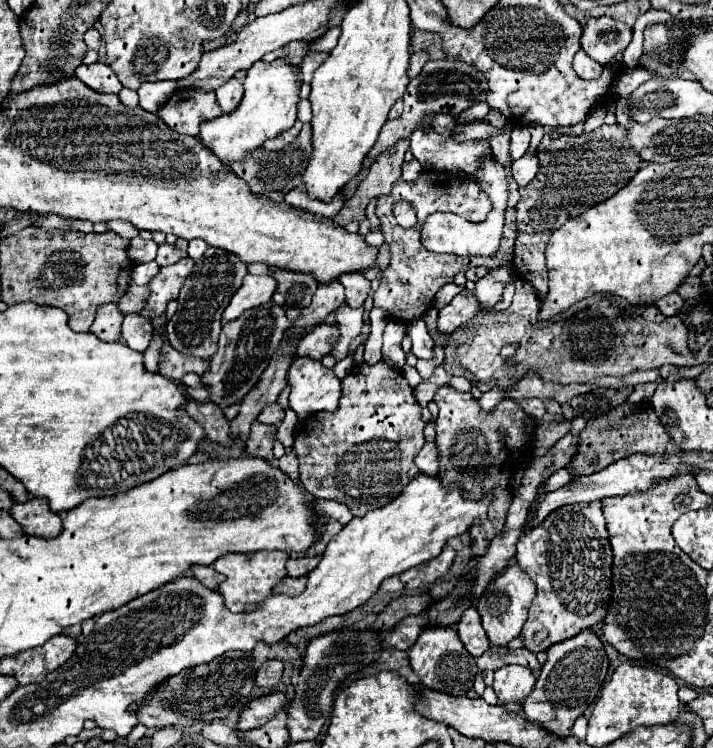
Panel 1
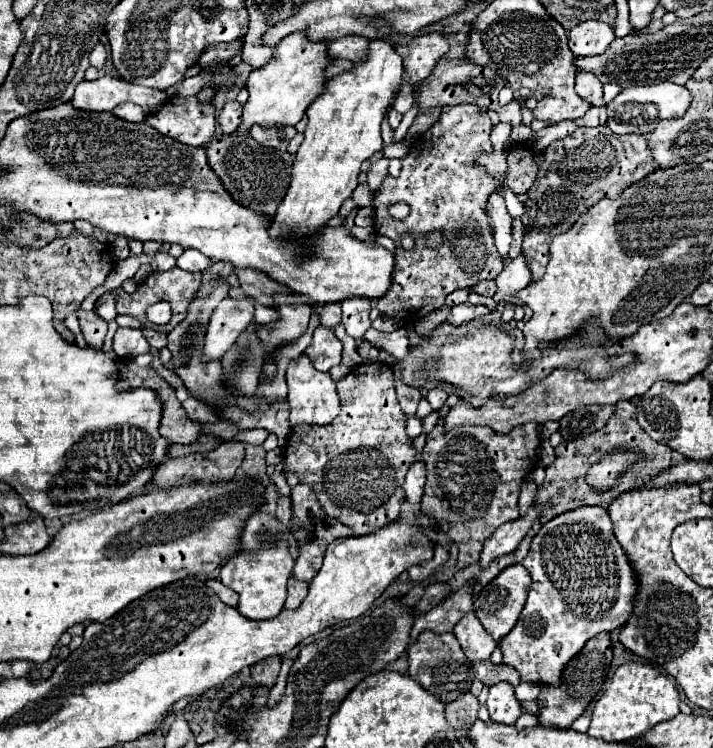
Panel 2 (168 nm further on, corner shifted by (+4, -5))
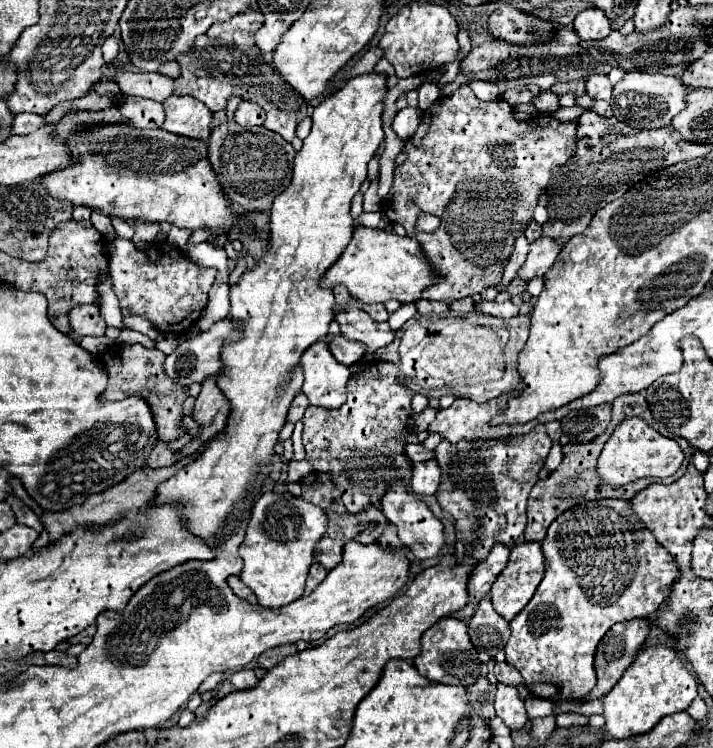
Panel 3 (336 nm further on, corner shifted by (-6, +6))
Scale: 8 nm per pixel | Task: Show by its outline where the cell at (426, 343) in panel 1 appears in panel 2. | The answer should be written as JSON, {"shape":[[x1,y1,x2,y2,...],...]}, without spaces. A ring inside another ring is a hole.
{"shape":[[376,329,366,331,364,339,368,339,370,343,374,343,376,347,382,347,386,351,390,351,396,359,404,359,412,353,412,345,410,345,410,337,408,337,408,329,396,329,392,333,380,333]]}

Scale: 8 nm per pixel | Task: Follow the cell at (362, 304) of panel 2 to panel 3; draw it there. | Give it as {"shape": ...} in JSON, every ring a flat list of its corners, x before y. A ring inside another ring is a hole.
{"shape":[[362,304,362,308,364,308,364,312,370,314,370,318,374,322,386,322,388,320,388,312,386,312,384,304]]}

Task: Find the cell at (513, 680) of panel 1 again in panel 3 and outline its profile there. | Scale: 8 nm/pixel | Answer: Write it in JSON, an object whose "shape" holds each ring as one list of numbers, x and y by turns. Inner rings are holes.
{"shape":[[498,684,496,690,496,716,502,718,502,722,512,730,518,732,526,726,528,714,524,708,524,702,520,700,516,688,508,688,504,684]]}

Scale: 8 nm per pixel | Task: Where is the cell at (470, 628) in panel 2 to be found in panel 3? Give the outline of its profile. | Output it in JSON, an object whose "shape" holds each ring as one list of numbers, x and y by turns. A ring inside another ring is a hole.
{"shape":[[488,596,478,604,478,610,472,616,468,628,470,640,476,646,476,650,490,654,492,658,498,650,506,646,510,636,510,624,494,610]]}

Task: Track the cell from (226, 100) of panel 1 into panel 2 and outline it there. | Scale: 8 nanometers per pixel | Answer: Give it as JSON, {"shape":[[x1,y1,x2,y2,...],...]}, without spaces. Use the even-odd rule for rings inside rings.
{"shape":[[236,99,226,101,224,109,218,115,218,123,220,123,222,131,224,133,232,133,238,127,240,121,242,121,242,105]]}

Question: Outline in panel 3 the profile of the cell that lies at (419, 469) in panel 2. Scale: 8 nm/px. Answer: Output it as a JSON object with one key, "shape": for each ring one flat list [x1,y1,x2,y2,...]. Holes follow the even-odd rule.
{"shape":[[436,460,418,462,412,466,412,492,414,494,436,494,440,484,440,466]]}

